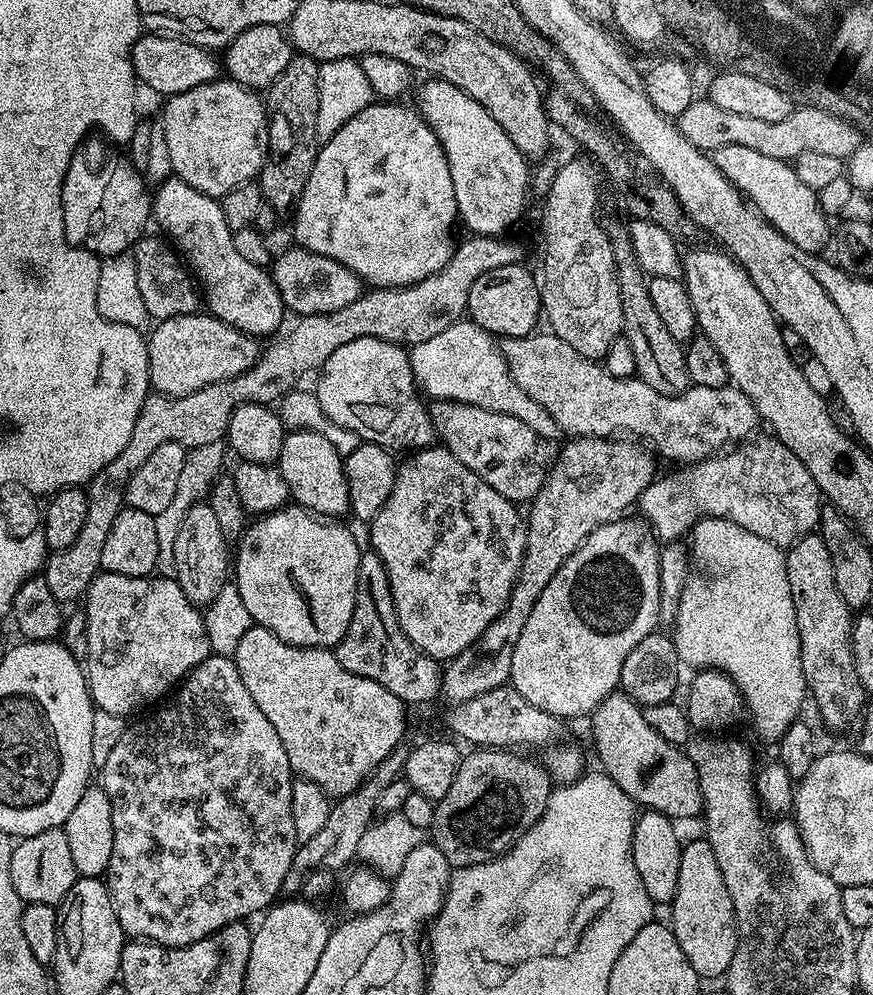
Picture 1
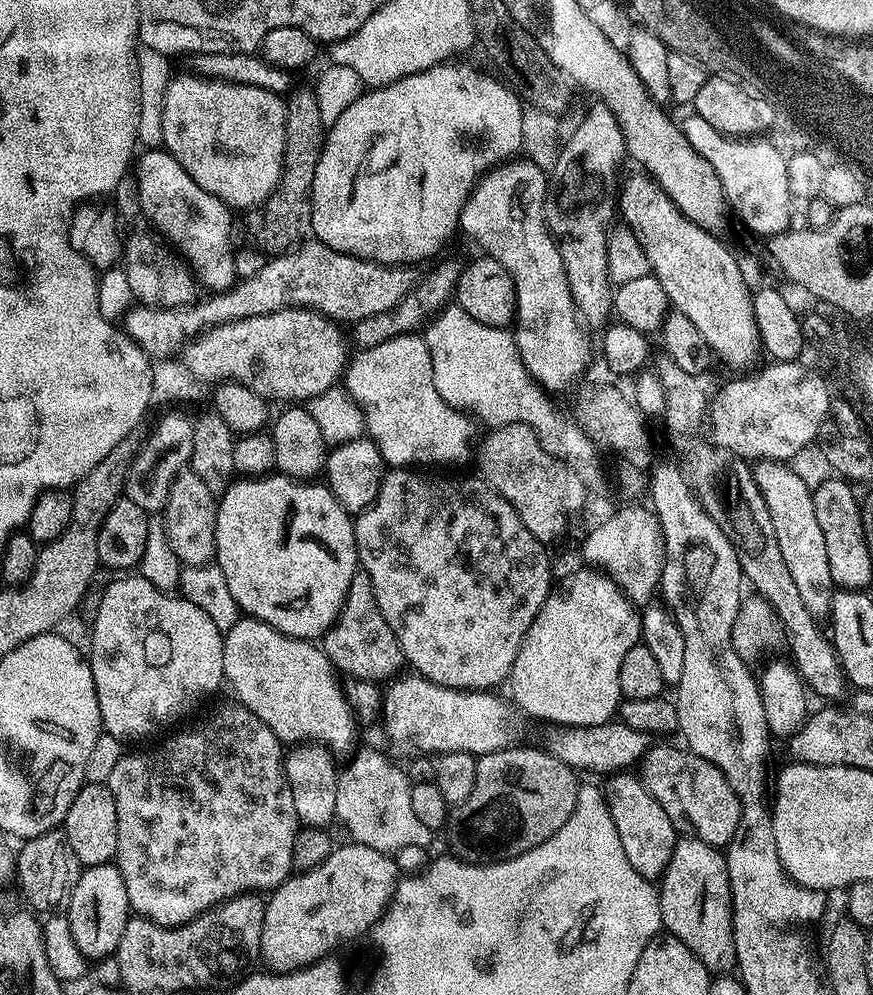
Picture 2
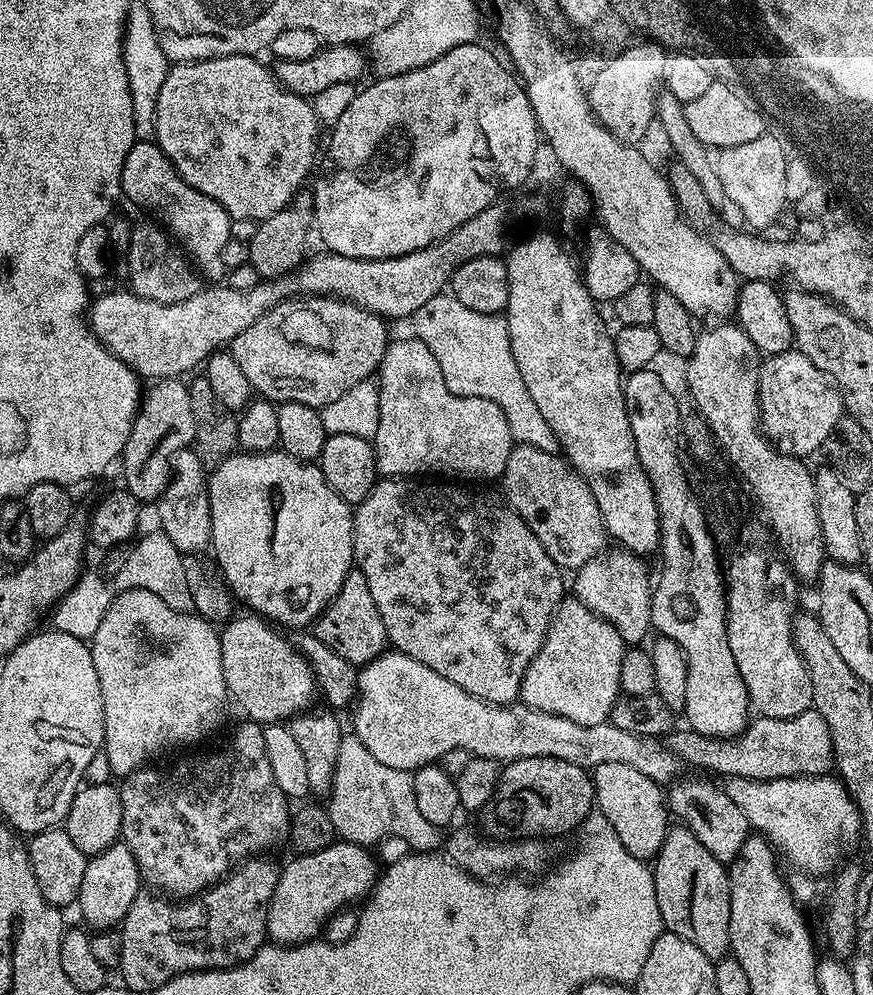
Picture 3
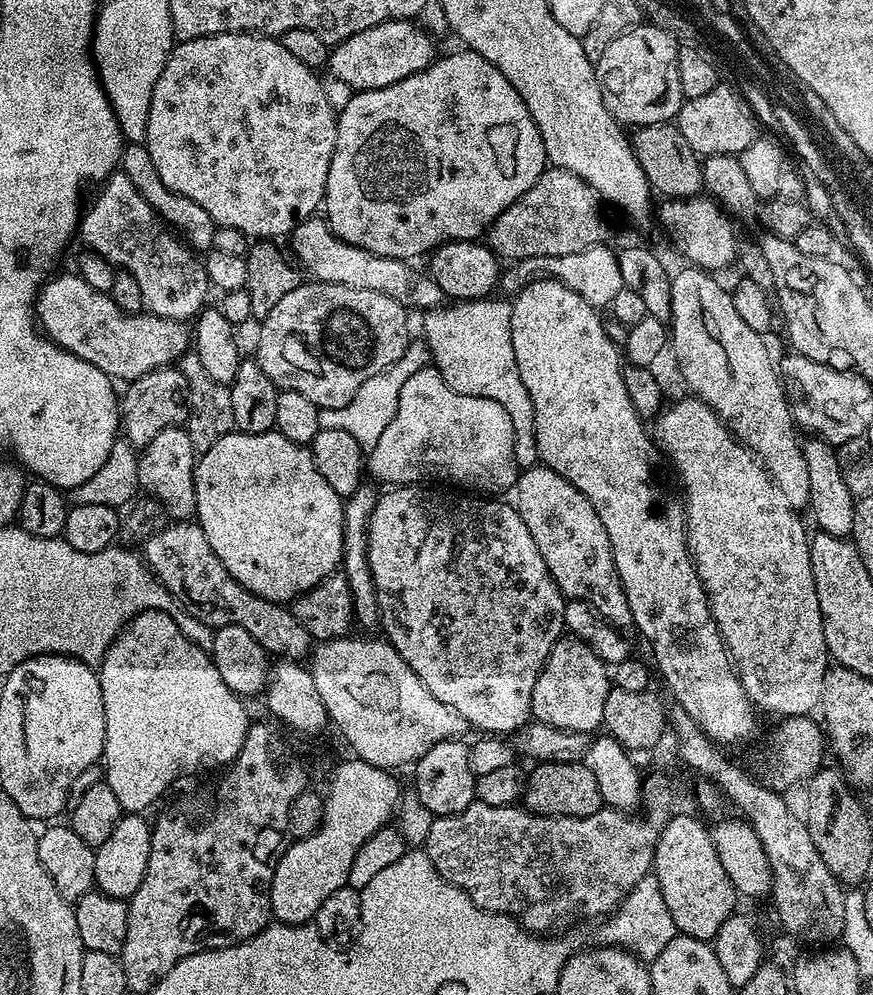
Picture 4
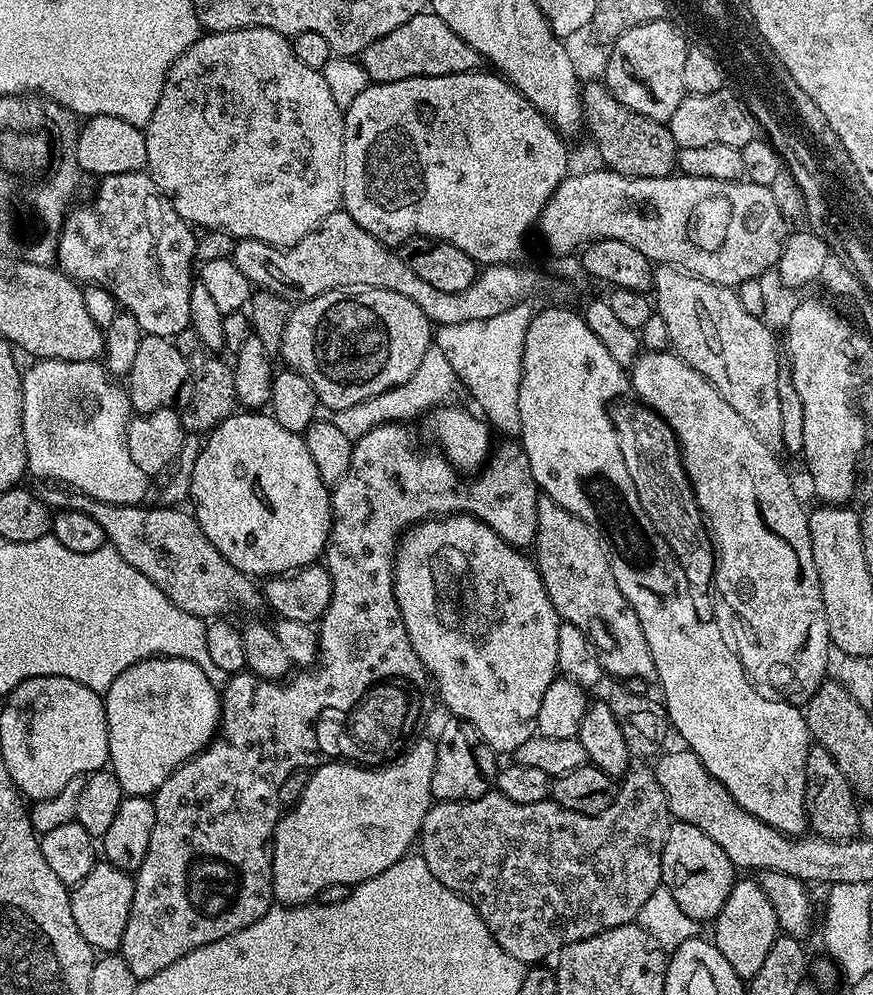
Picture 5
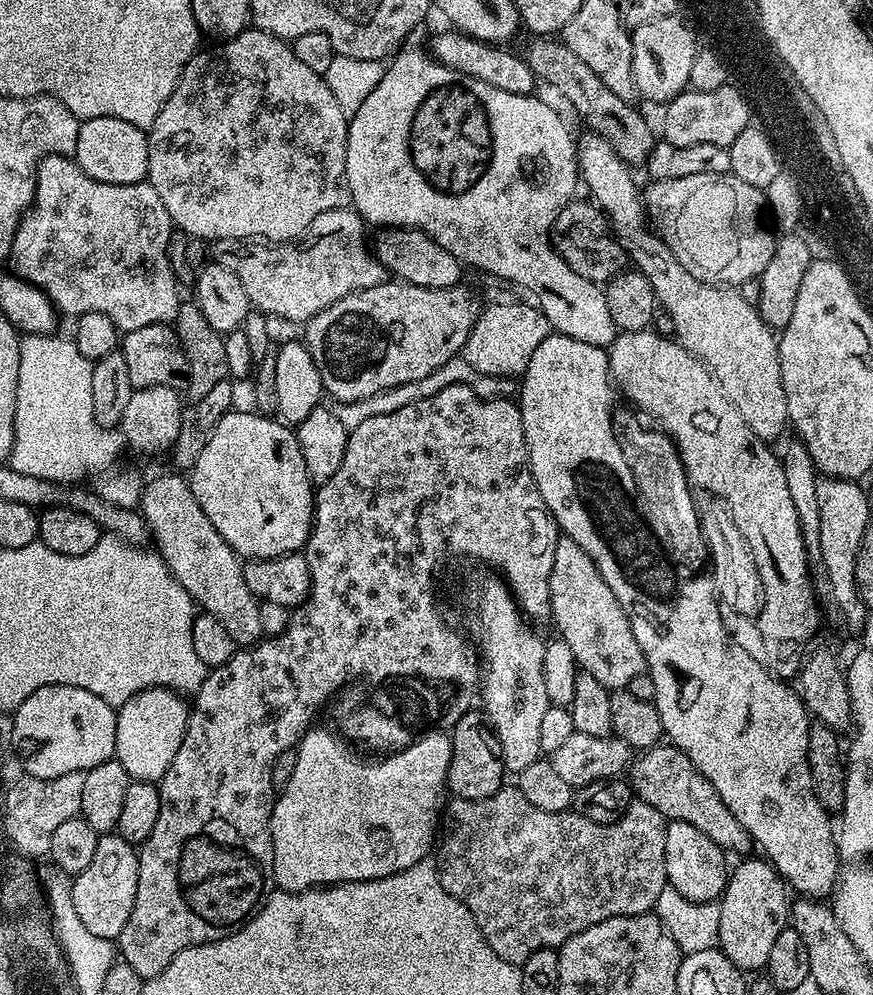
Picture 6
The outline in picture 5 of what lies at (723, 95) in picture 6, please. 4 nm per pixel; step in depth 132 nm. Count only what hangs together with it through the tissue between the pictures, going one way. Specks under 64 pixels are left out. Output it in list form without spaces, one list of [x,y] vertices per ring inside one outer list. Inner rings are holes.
[[[727,87],[714,94],[685,95],[684,100],[678,102],[678,110],[674,110],[674,114],[666,123],[670,134],[674,134],[677,149],[689,148],[690,146],[734,146],[742,149],[746,146],[746,142],[755,140],[758,136],[757,120],[752,116],[751,110],[735,91]]]

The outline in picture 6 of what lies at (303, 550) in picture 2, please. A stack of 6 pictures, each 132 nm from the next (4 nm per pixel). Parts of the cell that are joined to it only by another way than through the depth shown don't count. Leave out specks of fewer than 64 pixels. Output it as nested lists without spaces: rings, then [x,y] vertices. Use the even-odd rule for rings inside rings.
[[[255,410],[226,413],[218,426],[214,426],[202,454],[198,454],[198,462],[194,462],[190,487],[206,518],[214,522],[214,530],[226,538],[232,551],[241,558],[269,560],[289,556],[291,552],[300,552],[308,540],[312,529],[314,485],[306,474],[306,462],[302,459],[295,431],[271,415]]]

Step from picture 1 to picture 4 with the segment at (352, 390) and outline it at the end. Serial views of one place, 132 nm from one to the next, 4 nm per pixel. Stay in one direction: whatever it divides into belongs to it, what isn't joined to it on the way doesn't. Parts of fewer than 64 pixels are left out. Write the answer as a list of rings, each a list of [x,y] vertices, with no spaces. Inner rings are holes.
[[[429,366],[418,370],[406,386],[402,386],[402,394],[398,397],[398,410],[394,410],[394,419],[390,426],[386,426],[382,438],[378,438],[378,446],[374,446],[366,456],[366,472],[373,481],[381,480],[384,486],[416,486],[421,482],[440,482],[436,480],[449,480],[449,485],[455,486],[460,490],[471,490],[476,494],[504,494],[507,490],[515,489],[516,477],[518,475],[518,465],[514,454],[514,422],[510,422],[510,414],[498,406],[498,402],[490,402],[490,398],[474,398],[470,394],[458,394],[458,390],[450,390],[442,378],[442,374],[434,366]]]

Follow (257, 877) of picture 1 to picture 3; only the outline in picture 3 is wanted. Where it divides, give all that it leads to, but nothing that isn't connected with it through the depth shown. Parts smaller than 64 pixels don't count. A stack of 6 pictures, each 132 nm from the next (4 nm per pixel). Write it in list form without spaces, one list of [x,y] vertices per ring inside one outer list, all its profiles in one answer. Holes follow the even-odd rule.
[[[244,722],[244,725],[242,725],[241,728],[238,729],[237,732],[234,733],[233,736],[221,746],[221,748],[216,748],[213,750],[213,752],[204,752],[201,754],[201,756],[188,756],[185,758],[185,760],[180,760],[177,762],[177,764],[170,765],[169,768],[152,768],[156,766],[145,766],[139,768],[137,772],[130,773],[123,783],[119,785],[120,797],[122,798],[122,842],[127,845],[127,847],[131,850],[131,853],[134,854],[134,860],[138,862],[138,870],[140,871],[141,881],[143,881],[145,885],[151,886],[153,889],[159,890],[161,893],[167,894],[172,898],[191,898],[198,896],[204,891],[205,888],[210,888],[212,885],[217,884],[219,880],[223,880],[229,872],[233,871],[233,869],[235,869],[237,866],[243,864],[245,860],[259,857],[261,854],[267,853],[264,852],[267,850],[267,848],[276,848],[280,843],[284,844],[285,841],[289,839],[288,827],[292,821],[290,807],[288,808],[288,800],[286,797],[284,797],[284,792],[282,789],[280,789],[279,782],[276,781],[276,772],[274,769],[272,769],[271,758],[268,757],[268,740],[266,737],[264,737],[264,732],[265,729],[261,727],[261,725],[255,722]]]

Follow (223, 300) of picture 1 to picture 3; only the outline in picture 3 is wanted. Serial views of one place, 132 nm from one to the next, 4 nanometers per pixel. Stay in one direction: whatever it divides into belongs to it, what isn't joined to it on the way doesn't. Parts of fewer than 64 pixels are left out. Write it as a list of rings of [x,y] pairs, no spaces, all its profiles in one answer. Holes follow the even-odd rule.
[[[140,140],[133,144],[122,166],[120,191],[125,197],[129,196],[138,207],[145,208],[152,216],[157,216],[152,218],[171,233],[175,243],[183,249],[201,277],[208,279],[209,276],[212,279],[209,281],[212,282],[225,279],[222,249],[225,248],[226,242],[232,239],[230,226],[233,219],[226,209],[214,202],[214,198],[206,198],[206,194],[194,190],[194,186],[190,186],[177,174],[159,144],[152,140]]]

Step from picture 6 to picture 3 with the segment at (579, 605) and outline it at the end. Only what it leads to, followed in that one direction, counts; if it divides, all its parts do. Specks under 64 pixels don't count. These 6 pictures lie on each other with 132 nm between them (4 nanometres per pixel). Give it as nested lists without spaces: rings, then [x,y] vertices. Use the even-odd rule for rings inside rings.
[[[516,444],[506,462],[506,470],[502,477],[503,484],[505,492],[503,495],[506,497],[508,507],[517,512],[522,518],[522,522],[526,522],[526,526],[530,526],[530,530],[534,530],[534,538],[538,538],[538,542],[542,542],[546,554],[550,558],[554,558],[554,562],[560,569],[581,568],[586,566],[586,562],[590,562],[595,556],[599,556],[605,551],[606,533],[604,519],[598,510],[598,502],[594,498],[590,486],[580,477],[579,472],[573,470],[563,455],[538,450],[529,444]]]

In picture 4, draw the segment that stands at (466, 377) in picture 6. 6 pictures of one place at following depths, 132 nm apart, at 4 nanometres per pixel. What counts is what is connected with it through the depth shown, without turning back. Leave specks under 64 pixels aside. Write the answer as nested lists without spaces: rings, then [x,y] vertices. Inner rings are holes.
[[[413,339],[409,343],[408,349],[402,354],[402,358],[398,358],[398,362],[386,366],[386,370],[382,370],[382,374],[374,374],[374,378],[362,382],[362,386],[358,386],[354,398],[350,398],[350,402],[346,402],[346,406],[321,408],[318,414],[321,428],[346,430],[346,434],[351,434],[354,442],[358,442],[358,446],[365,450],[378,446],[378,438],[382,438],[386,426],[390,426],[390,422],[394,419],[394,410],[398,410],[398,397],[402,394],[402,386],[406,386],[406,382],[414,374],[418,374],[418,370],[429,367],[429,364],[427,344],[423,339]]]

